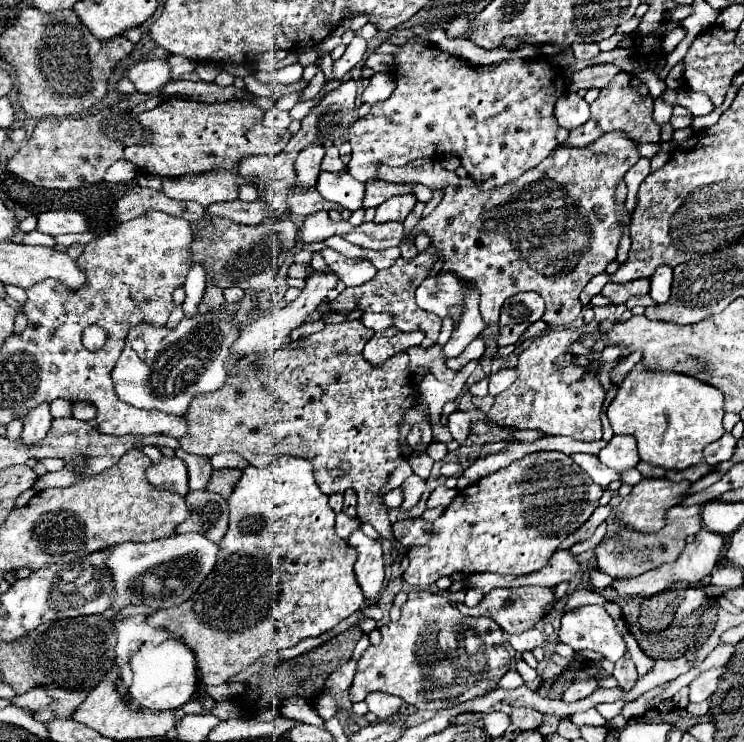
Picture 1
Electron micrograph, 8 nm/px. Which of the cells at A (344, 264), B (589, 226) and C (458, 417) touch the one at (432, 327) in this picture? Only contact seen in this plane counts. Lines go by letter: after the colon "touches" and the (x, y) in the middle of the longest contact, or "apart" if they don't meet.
A: touches (364, 281)
B: touches (437, 249)
C: apart

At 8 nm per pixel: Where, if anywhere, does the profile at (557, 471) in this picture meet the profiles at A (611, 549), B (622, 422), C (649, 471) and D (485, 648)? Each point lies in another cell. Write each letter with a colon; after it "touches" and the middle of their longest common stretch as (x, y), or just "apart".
A: apart
B: apart
C: apart
D: touches (421, 588)

